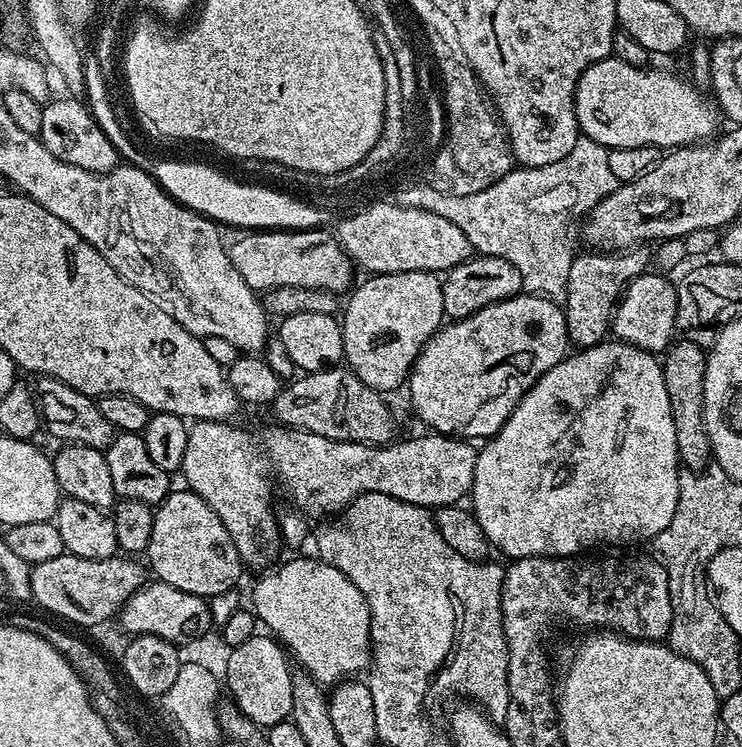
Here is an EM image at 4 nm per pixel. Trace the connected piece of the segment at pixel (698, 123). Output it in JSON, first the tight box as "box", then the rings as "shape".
{"box":[576,58,722,150],"shape":[[[615,58],[591,64],[576,83],[576,117],[581,133],[607,149],[653,144],[671,150],[711,141],[722,121],[713,97],[697,89],[690,79],[656,67],[639,68]]]}

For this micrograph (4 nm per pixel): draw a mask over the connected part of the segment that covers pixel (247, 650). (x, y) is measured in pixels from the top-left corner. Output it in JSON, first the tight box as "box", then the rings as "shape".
{"box":[223,634,292,730],"shape":[[[257,634],[250,638],[250,642],[242,642],[242,646],[231,649],[227,655],[228,665],[224,668],[223,679],[226,692],[232,695],[229,696],[231,703],[246,714],[250,722],[259,724],[264,730],[289,719],[292,714],[292,672],[284,661],[285,649],[271,635]]]}

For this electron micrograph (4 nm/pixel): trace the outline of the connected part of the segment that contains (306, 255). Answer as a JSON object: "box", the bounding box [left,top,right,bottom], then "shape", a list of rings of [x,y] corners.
{"box":[228,230,354,294],"shape":[[[252,230],[241,240],[236,240],[228,248],[228,257],[234,262],[234,270],[242,274],[242,282],[250,286],[252,291],[263,294],[278,286],[302,286],[303,288],[317,288],[327,292],[344,294],[353,287],[352,272],[354,265],[352,260],[340,247],[340,241],[331,231],[279,231],[279,230]]]}

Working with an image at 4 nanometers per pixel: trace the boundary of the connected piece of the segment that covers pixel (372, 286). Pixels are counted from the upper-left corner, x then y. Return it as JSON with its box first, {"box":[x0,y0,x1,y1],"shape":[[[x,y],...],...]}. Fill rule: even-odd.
{"box":[342,272,445,394],"shape":[[[395,272],[381,276],[372,274],[367,279],[365,284],[357,283],[351,289],[347,297],[348,305],[345,308],[343,305],[342,308],[344,360],[354,375],[366,382],[366,386],[378,393],[389,394],[388,392],[394,391],[399,384],[401,387],[407,381],[416,357],[445,323],[442,280],[435,272]]]}

